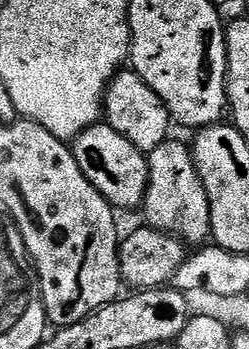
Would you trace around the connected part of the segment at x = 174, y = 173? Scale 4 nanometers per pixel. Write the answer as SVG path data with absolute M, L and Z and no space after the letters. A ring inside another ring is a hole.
M169 138L147 156L149 186L141 212L142 215L147 215L146 223L150 227L178 236L188 245L199 246L211 234L211 203L197 174L192 149L188 145L186 148L181 141L175 139Z

